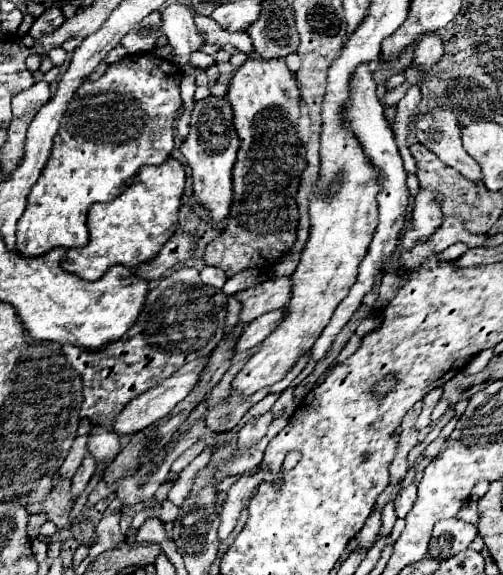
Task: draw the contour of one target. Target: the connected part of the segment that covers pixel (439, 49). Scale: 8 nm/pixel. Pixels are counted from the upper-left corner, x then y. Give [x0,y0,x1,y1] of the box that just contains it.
[414,34,444,74]

